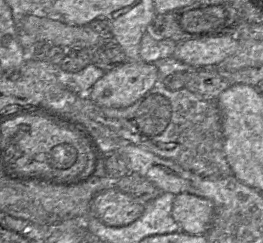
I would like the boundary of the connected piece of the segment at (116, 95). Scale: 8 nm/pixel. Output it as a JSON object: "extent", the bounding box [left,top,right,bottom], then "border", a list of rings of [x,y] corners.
{"extent":[86,61,159,108],"border":[[[127,61],[106,72],[86,93],[95,104],[109,108],[133,105],[159,83],[157,67],[153,63]]]}

